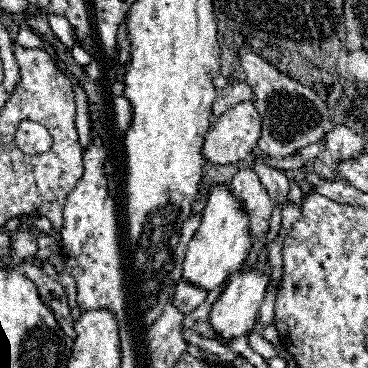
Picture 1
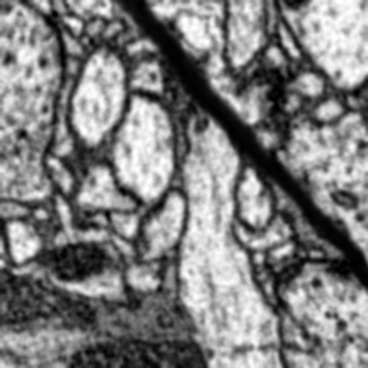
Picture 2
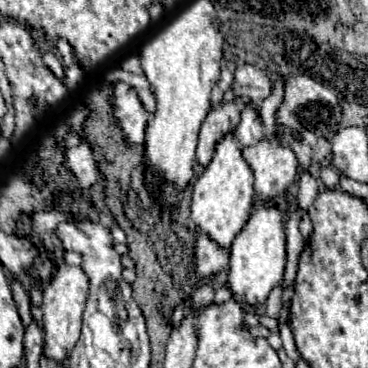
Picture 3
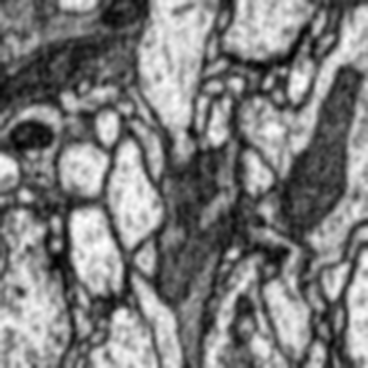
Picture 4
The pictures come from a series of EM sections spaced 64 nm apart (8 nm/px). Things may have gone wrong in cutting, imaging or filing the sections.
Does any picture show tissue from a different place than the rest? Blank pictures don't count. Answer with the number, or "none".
none

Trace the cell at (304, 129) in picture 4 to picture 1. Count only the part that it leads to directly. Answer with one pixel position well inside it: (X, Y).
(17, 186)

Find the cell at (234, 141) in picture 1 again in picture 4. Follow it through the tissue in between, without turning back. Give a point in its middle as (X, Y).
(155, 155)

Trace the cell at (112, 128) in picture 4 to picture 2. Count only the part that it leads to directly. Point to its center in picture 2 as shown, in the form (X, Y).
(128, 224)

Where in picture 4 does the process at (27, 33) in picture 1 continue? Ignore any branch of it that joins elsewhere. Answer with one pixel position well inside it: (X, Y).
(320, 47)

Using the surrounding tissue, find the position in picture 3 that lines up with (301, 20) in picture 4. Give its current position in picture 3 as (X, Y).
(84, 41)

